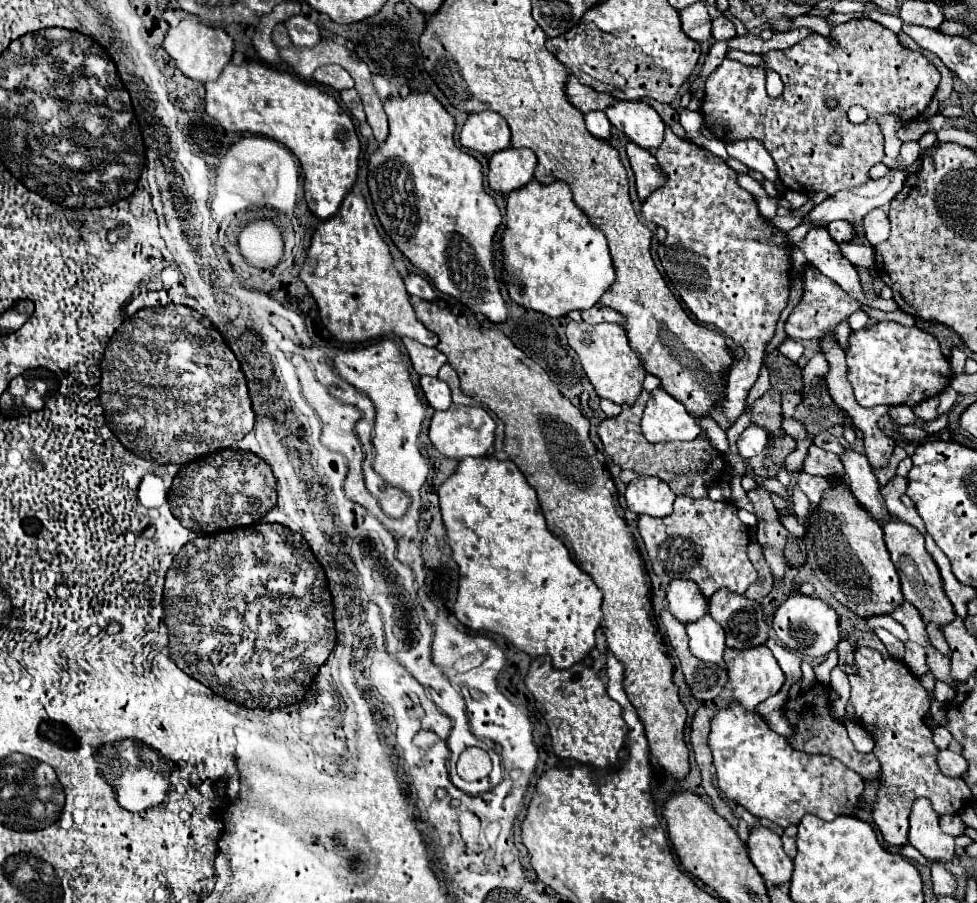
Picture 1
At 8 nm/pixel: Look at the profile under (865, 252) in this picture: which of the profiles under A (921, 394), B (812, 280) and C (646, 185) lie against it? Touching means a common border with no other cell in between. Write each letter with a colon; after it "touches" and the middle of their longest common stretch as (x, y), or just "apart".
A: apart
B: apart
C: apart

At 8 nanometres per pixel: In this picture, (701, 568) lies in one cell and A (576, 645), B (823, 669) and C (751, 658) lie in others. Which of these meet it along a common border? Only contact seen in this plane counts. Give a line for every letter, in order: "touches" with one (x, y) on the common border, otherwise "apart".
A: apart
B: apart
C: apart

